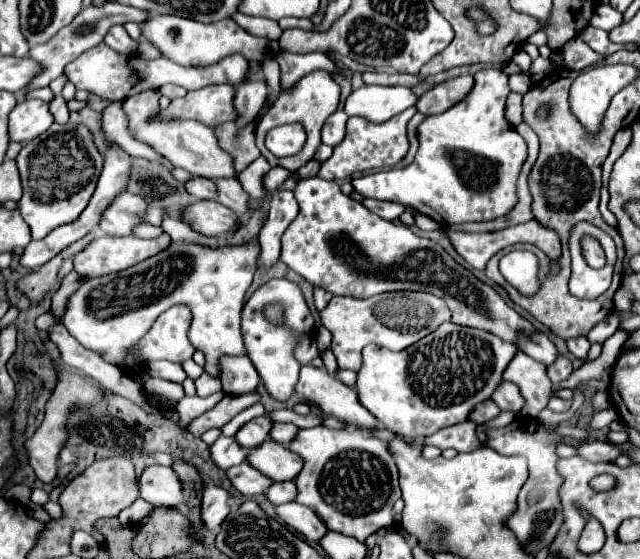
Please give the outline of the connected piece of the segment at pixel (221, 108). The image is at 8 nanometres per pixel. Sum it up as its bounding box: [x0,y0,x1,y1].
[158,84,238,128]

